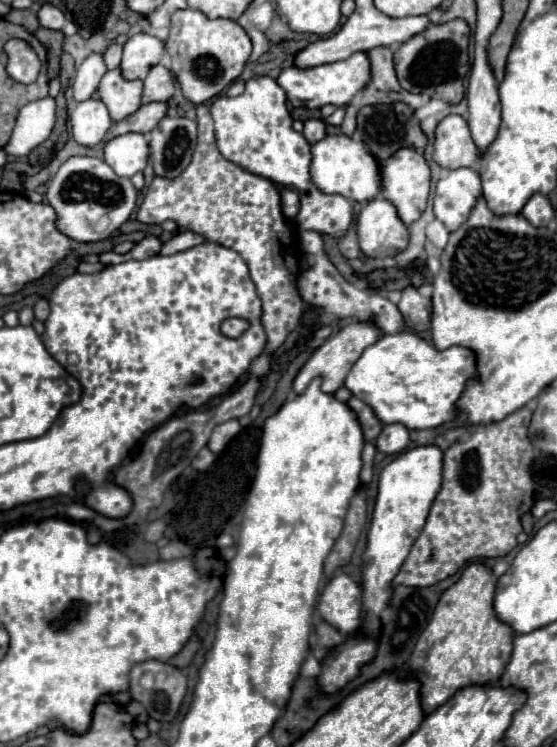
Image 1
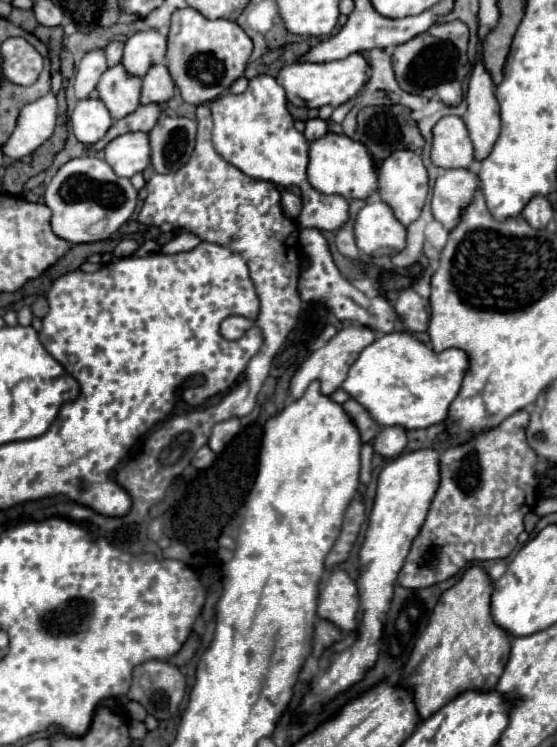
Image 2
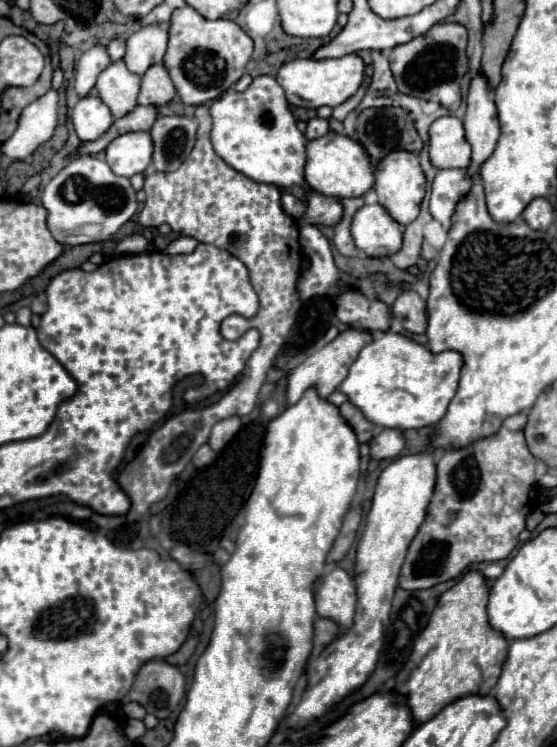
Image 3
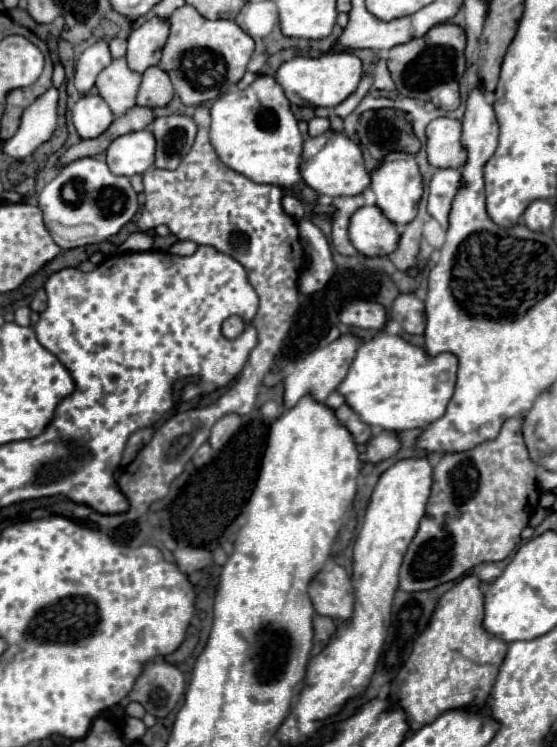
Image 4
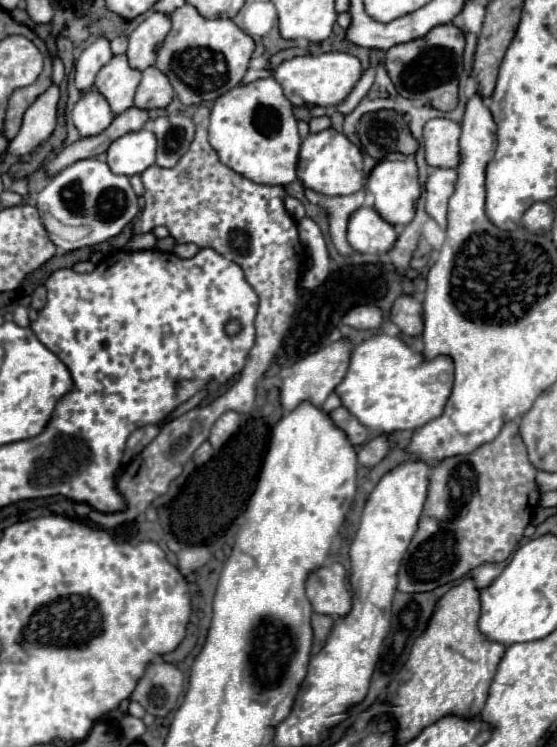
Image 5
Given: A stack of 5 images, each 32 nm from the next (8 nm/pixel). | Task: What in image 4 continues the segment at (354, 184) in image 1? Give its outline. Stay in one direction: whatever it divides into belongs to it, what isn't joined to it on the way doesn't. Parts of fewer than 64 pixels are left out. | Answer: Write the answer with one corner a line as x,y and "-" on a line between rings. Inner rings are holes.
326,130
320,136
308,136
302,148
302,164
300,176
306,186
324,196
354,196
368,188
370,174
364,168
362,150
344,134
336,134
334,130

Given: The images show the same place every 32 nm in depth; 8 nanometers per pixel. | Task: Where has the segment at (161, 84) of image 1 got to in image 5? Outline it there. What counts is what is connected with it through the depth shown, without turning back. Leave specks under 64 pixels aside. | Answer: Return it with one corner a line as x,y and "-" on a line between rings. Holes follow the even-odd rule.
148,66
142,72
134,106
142,110
166,108
172,98
174,98
174,92
172,92
172,86
168,84
168,78
162,72
156,72
156,66

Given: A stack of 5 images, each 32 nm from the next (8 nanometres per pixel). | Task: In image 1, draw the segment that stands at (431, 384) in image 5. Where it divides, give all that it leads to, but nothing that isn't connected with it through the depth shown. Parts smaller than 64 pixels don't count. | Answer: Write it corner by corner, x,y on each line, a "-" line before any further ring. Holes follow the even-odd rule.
404,330
384,334
378,342
368,346
346,376
344,388
368,404
382,424
404,424
408,430
414,430
450,422
452,404
456,404
456,396
460,396
460,388
464,388
468,376
476,376
472,352
466,348
436,352
432,344

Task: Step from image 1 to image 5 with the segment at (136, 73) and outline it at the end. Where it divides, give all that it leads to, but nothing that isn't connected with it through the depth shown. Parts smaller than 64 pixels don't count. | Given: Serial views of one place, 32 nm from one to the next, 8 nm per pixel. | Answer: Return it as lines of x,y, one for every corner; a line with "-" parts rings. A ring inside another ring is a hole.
152,12
132,34
128,44
128,62
136,70
144,70
156,62
156,48
170,32
170,16
164,12

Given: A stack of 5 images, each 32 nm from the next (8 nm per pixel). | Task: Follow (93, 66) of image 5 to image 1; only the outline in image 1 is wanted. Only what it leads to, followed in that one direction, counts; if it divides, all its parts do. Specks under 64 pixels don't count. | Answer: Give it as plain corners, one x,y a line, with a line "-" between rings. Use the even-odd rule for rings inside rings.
90,54
80,64
80,68
76,70
76,78
74,78
74,98
78,102
88,100
96,92
96,88
98,88
98,84
100,84
100,80
102,80
102,76
104,76
106,70
108,68
104,64
104,56
102,54

